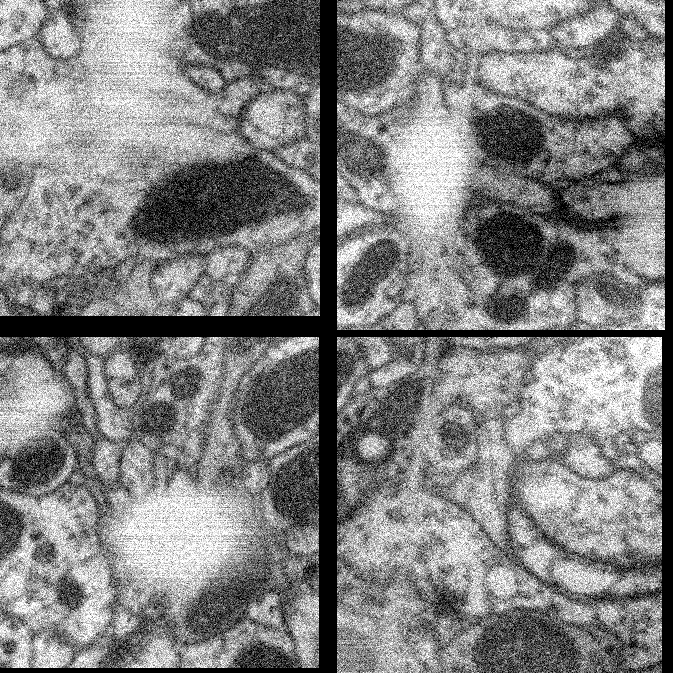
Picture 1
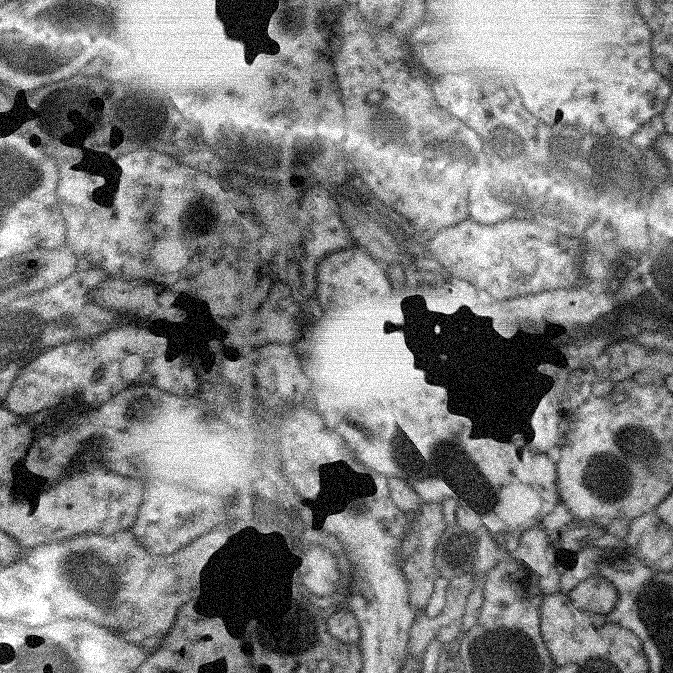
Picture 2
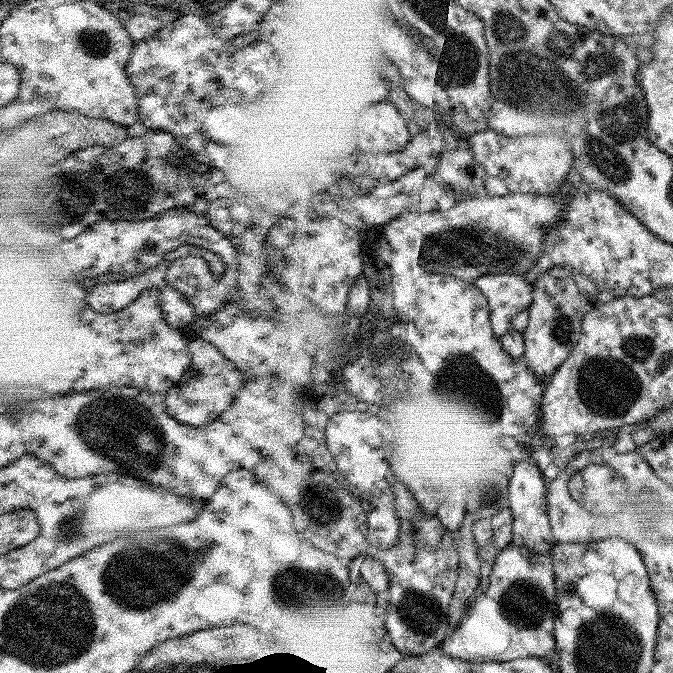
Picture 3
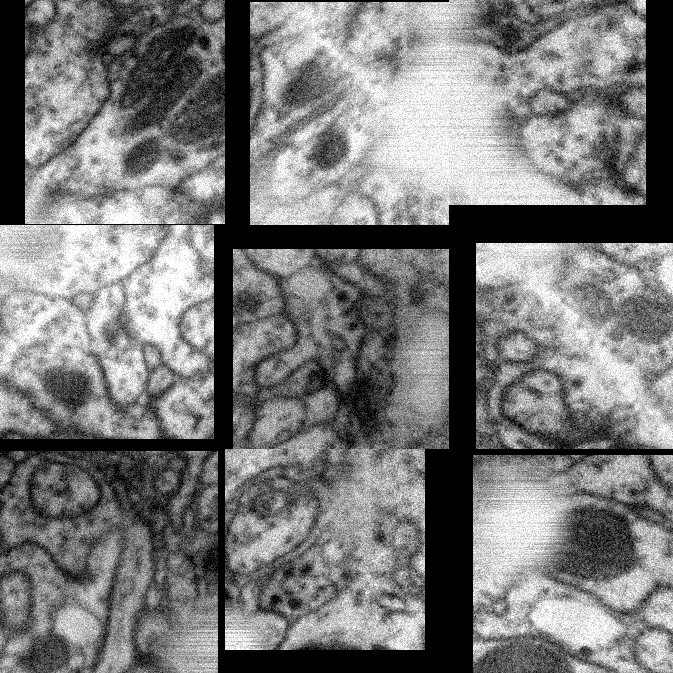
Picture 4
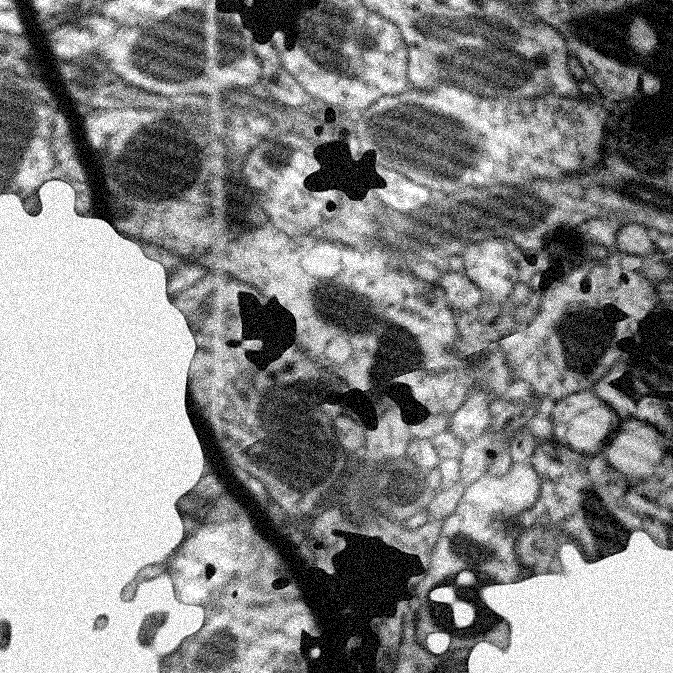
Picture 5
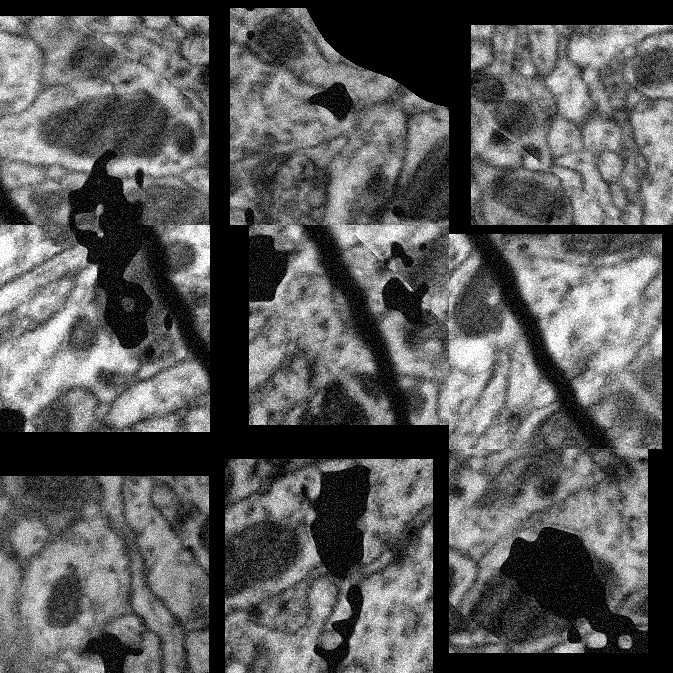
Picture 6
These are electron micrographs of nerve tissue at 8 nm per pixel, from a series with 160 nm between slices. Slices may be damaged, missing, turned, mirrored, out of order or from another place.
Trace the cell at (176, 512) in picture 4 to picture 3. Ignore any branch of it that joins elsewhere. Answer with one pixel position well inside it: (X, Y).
(429, 336)

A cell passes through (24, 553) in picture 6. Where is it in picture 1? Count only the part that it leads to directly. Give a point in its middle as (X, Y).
(267, 610)

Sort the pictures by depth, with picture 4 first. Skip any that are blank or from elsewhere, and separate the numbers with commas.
4, 3, 2, 5, 6, 1

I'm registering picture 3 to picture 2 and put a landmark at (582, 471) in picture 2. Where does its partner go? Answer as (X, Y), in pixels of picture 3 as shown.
(589, 377)

